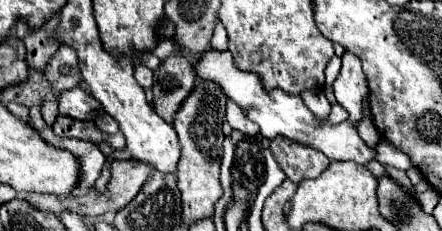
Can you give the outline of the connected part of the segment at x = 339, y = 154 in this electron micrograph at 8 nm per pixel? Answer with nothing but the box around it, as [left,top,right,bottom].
[193,48,377,166]

